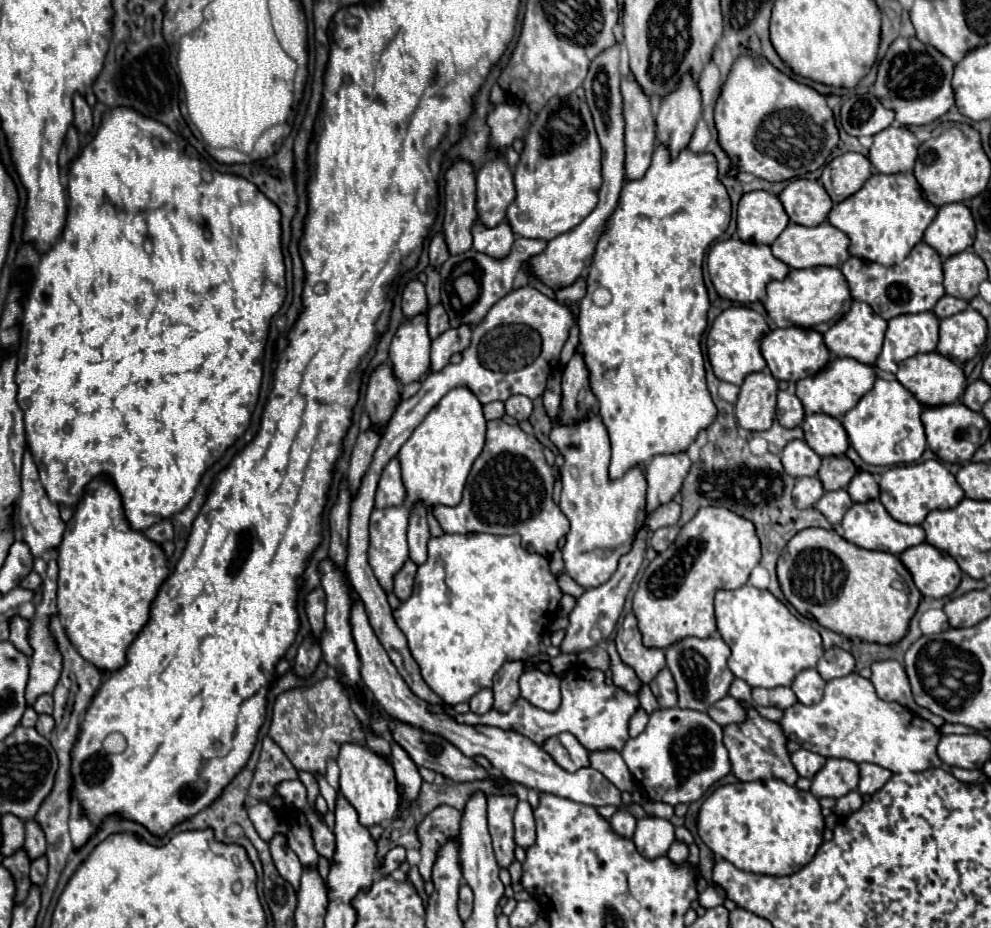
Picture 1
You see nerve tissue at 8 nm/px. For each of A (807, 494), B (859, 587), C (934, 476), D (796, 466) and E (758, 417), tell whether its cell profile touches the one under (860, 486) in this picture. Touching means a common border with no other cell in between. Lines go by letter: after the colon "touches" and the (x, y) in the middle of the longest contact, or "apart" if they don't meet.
A: apart
B: apart
C: touches (878, 487)
D: apart
E: apart

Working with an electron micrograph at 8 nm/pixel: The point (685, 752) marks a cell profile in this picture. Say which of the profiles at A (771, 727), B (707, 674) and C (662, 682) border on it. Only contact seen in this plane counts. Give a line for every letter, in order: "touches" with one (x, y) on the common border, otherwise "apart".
A: touches (726, 749)
B: touches (690, 709)
C: touches (668, 707)

